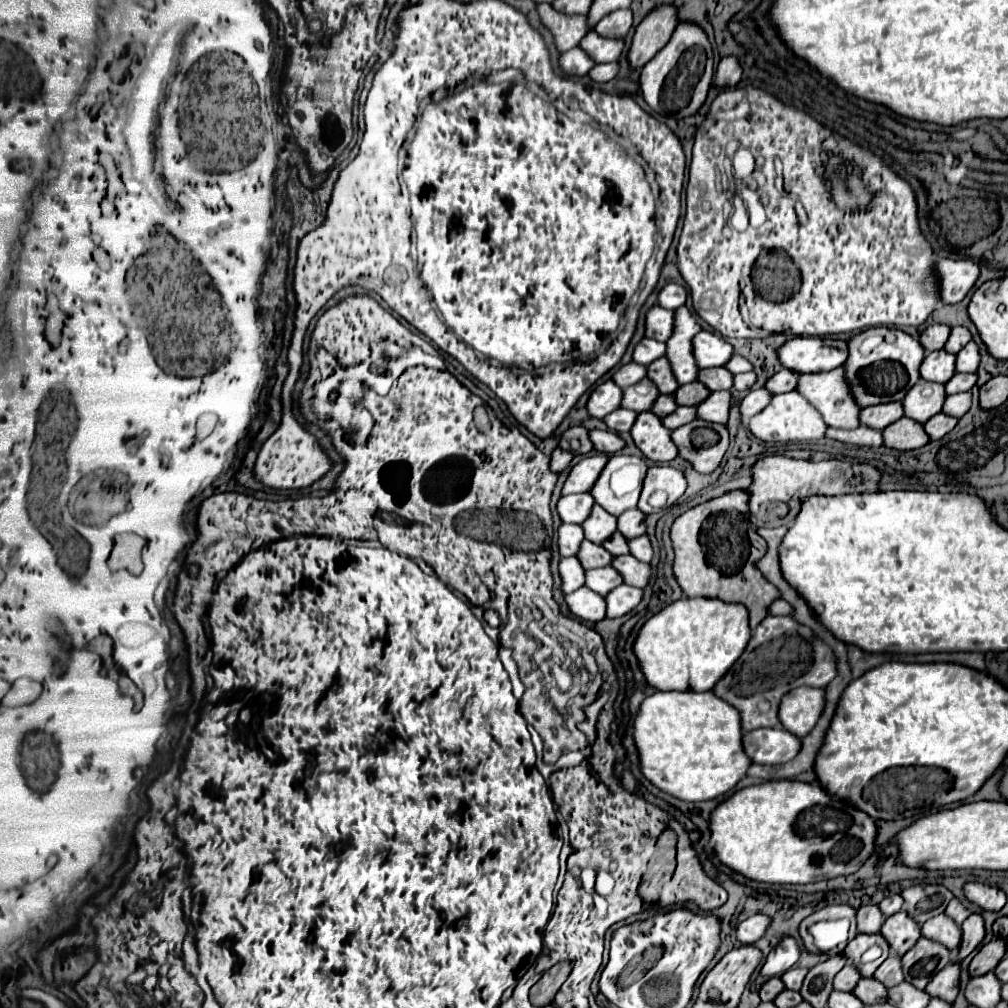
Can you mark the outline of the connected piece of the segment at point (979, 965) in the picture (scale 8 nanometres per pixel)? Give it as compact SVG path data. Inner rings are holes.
M993 939L991 943L983 945L981 951L973 957L973 961L969 965L969 975L977 977L977 975L993 971L1005 955L1007 955L1007 941L1005 939Z

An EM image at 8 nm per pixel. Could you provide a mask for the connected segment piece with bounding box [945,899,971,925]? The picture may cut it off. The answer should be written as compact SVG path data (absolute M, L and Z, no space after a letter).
M953 899L949 905L947 905L947 909L945 909L945 913L951 917L951 919L955 919L959 925L971 915L971 911L959 901L959 899Z

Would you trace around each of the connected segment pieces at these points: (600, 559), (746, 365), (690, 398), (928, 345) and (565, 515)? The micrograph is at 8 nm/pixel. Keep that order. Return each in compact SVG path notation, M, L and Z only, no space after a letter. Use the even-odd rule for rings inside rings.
M583 541L581 553L577 557L581 557L581 565L585 565L585 569L607 567L613 561L613 555L603 545L593 543L593 541Z
M737 355L737 357L733 357L733 361L729 361L729 365L725 365L729 371L733 371L733 373L745 373L745 371L753 371L753 365L745 359L745 357L741 357L741 355Z
M693 381L693 383L681 385L681 389L677 391L675 399L677 399L679 405L693 405L693 407L697 407L699 401L703 403L709 395L711 395L711 391L707 387L703 387L703 383Z
M929 325L923 333L921 333L921 345L925 347L925 351L937 351L945 347L945 341L951 335L951 327L947 325Z
M591 493L565 495L557 503L557 511L563 523L583 523L589 517L593 505L595 505L595 499Z

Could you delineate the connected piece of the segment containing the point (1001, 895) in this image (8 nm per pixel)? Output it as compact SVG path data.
M977 881L965 883L965 895L969 901L977 903L985 911L999 911L1007 903L1005 891L1001 891L999 887L993 887L993 885L977 883Z

